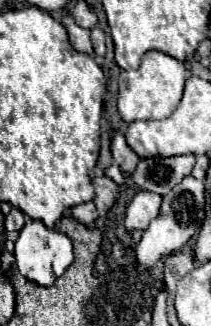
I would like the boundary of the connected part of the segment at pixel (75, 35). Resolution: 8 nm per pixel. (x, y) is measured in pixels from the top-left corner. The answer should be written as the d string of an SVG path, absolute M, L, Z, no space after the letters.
M66 16L66 18L62 20L62 24L64 24L66 30L68 30L72 48L78 50L78 52L84 52L84 54L90 54L90 56L92 56L94 50L92 50L92 42L90 42L90 30L84 30L84 28L76 26L76 22L72 22L70 16Z

